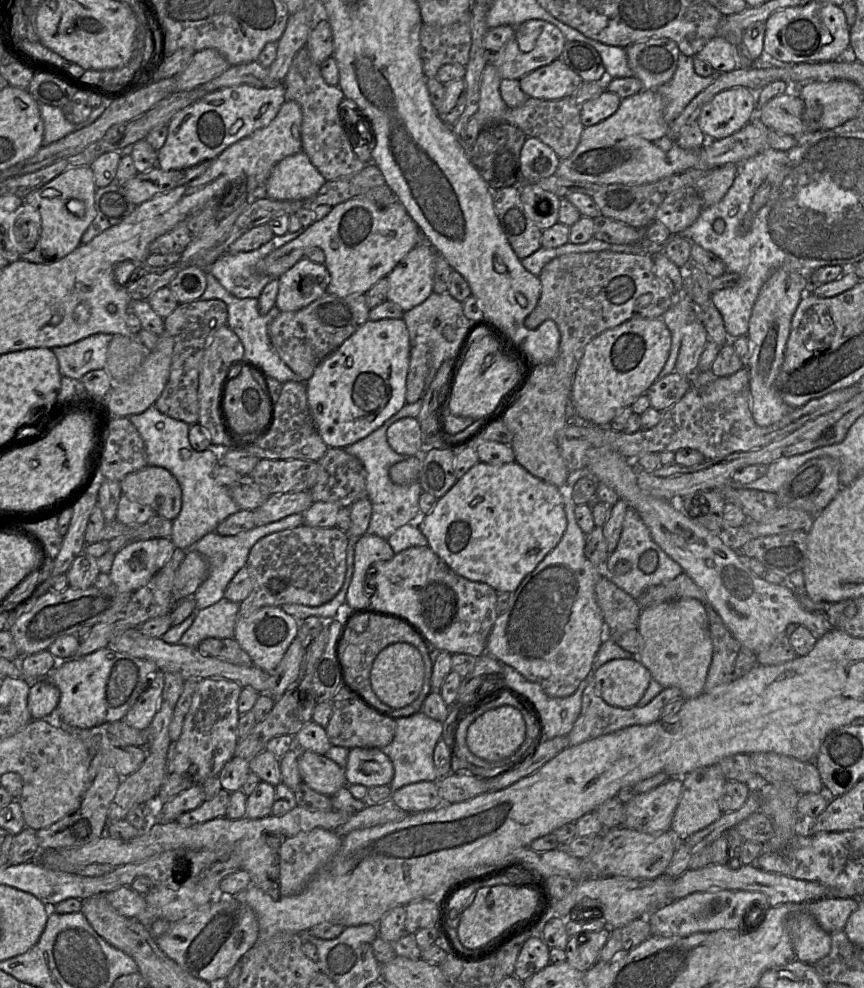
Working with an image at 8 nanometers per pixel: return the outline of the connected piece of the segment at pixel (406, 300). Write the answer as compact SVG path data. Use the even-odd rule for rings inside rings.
M421 241L386 276L389 283L387 300L397 304L404 312L424 302L433 292L434 261L436 251Z

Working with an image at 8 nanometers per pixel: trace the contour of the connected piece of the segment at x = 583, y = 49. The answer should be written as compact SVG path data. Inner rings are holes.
M566 41L559 60L575 71L584 82L600 81L606 71L597 50L585 42Z

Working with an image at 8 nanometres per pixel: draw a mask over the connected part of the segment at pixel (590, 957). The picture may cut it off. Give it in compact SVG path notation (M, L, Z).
M610 928L600 931L583 932L569 937L565 952L566 961L581 972L585 972L597 961L598 956L610 936Z

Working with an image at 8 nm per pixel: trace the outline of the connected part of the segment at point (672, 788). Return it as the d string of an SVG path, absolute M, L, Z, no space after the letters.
M671 777L668 781L649 792L636 794L632 800L624 804L624 827L648 834L670 831L671 822L682 792L682 777Z

